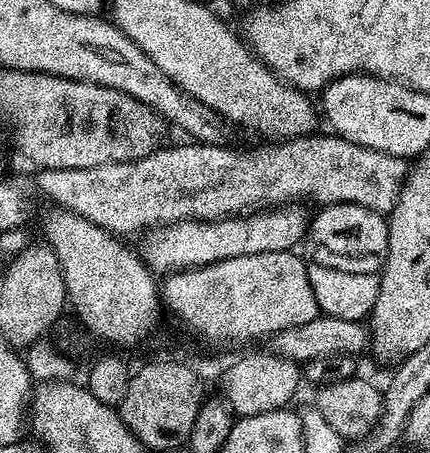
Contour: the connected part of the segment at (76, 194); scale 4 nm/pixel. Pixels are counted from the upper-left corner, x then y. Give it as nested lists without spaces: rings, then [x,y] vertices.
[[[302,136],[299,140],[262,142],[259,148],[237,152],[234,146],[221,148],[215,144],[185,142],[175,148],[164,146],[140,160],[123,164],[101,164],[95,168],[47,168],[39,171],[38,188],[59,209],[91,220],[98,228],[119,238],[130,238],[182,220],[221,220],[227,216],[262,210],[267,206],[286,206],[291,202],[311,200],[314,206],[355,204],[373,212],[389,214],[396,206],[406,180],[408,164],[401,156],[384,154],[348,142],[342,136]]]

